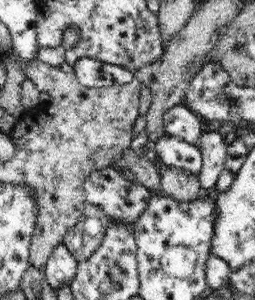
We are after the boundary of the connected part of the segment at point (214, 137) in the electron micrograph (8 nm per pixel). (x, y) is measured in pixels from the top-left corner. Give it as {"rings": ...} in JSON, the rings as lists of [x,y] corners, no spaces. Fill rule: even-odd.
{"rings":[[[207,132],[201,134],[196,143],[202,153],[202,168],[198,178],[203,193],[216,187],[216,181],[224,170],[228,145],[223,138],[219,132]]]}

